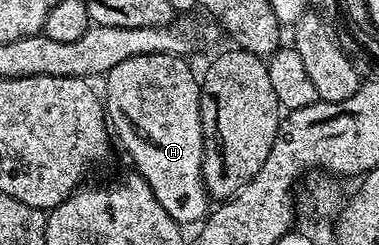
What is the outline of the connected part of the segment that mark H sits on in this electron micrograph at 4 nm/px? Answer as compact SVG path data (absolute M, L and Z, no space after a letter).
M172 53L133 55L105 74L105 116L114 136L115 133L119 136L124 151L135 164L132 165L134 172L140 173L145 183L149 183L157 203L161 203L167 214L183 227L187 227L190 221L202 222L209 212L209 194L203 184L203 121L199 118L201 85L197 73L187 63Z

